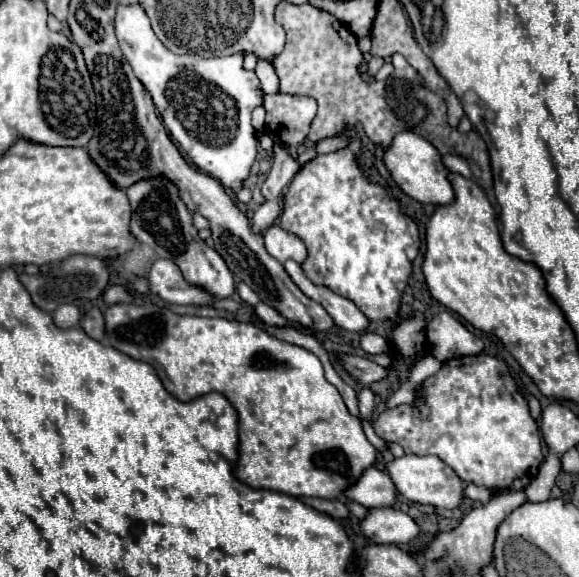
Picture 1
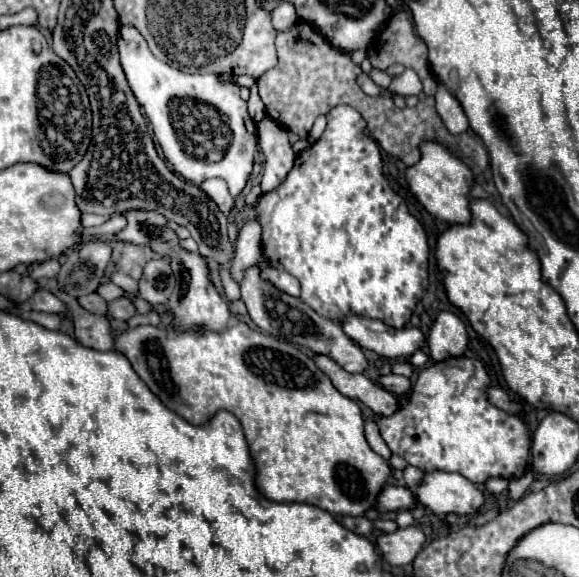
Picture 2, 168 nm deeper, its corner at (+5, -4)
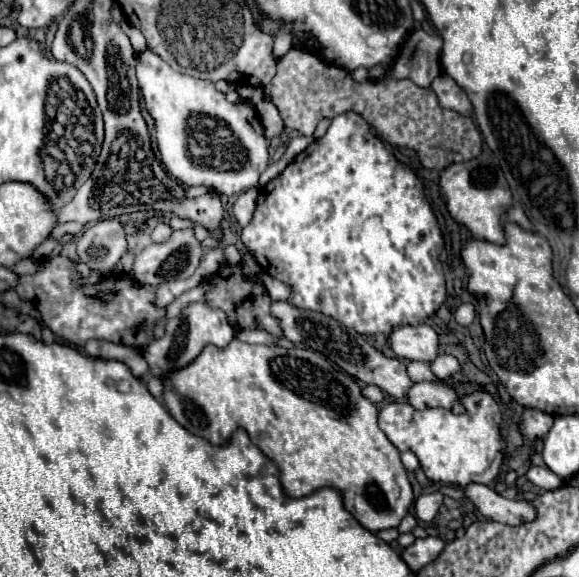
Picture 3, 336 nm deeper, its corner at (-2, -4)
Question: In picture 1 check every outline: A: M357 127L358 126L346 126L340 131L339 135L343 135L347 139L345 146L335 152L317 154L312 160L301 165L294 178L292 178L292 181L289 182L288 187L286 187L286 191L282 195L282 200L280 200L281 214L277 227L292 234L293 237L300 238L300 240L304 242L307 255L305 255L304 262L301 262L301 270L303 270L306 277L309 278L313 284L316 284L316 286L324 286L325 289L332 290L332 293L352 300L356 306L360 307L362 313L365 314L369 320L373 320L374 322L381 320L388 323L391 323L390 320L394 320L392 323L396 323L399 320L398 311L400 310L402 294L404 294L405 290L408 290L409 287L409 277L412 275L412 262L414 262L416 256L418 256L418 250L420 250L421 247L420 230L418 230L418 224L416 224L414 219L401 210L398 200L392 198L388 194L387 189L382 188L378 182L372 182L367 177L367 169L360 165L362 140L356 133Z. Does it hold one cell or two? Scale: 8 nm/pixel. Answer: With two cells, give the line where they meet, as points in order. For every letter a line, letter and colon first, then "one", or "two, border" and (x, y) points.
A: one

